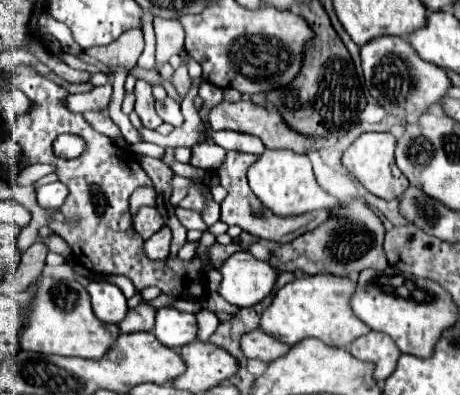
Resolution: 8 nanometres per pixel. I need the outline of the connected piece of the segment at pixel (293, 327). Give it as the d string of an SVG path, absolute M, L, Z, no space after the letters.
M310 275L294 279L276 291L272 303L260 317L260 329L286 345L294 345L306 337L316 337L330 347L348 347L354 339L370 331L348 305L354 285L354 281L336 275Z

